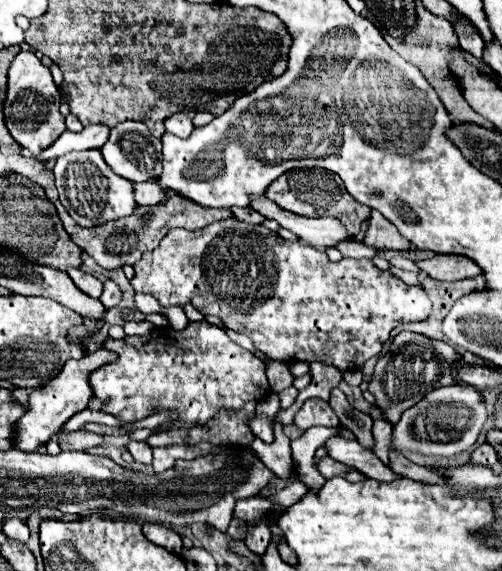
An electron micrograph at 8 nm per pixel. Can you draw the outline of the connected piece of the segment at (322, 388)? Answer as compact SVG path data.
M317 362L309 364L309 374L311 374L311 384L307 388L303 388L297 396L297 400L293 402L291 408L287 408L287 412L291 412L295 416L295 412L303 406L305 400L309 398L321 398L329 400L331 390L341 382L341 372L337 368L329 368L329 366L321 366Z

